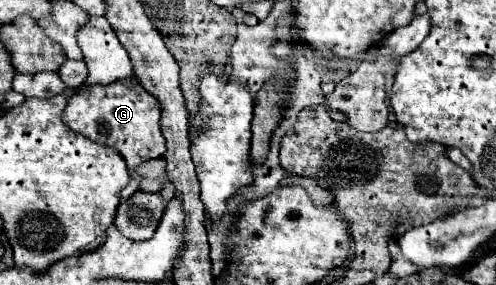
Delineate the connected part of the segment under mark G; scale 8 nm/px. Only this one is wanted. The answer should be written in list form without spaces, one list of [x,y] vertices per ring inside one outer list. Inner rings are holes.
[[[129,78],[129,82],[113,82],[109,86],[83,86],[69,98],[61,118],[81,136],[101,146],[109,146],[121,154],[131,176],[131,182],[121,192],[123,200],[137,190],[141,180],[133,168],[145,160],[161,158],[167,150],[161,134],[161,106],[157,106],[157,98],[153,98],[153,94],[149,94],[135,78]]]

